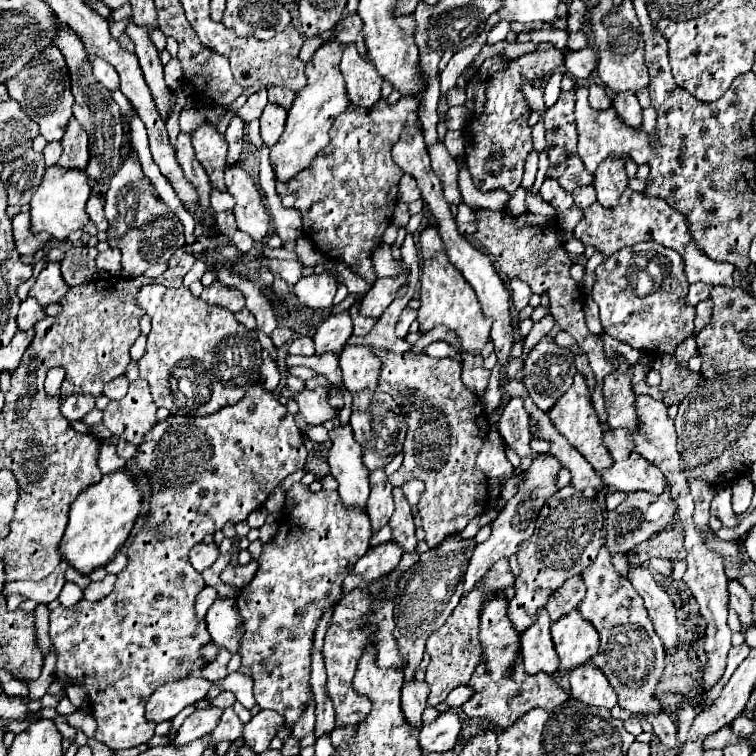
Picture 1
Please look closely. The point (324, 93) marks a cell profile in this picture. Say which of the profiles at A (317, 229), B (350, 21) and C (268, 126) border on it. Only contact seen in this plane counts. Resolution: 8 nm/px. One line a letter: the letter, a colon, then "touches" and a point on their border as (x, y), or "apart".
A: touches (319, 152)
B: touches (338, 39)
C: touches (283, 130)

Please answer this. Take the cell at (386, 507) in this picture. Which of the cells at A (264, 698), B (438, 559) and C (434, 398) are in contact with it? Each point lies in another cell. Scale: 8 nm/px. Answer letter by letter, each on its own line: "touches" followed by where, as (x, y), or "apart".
A: touches (368, 520)
B: apart
C: touches (389, 481)

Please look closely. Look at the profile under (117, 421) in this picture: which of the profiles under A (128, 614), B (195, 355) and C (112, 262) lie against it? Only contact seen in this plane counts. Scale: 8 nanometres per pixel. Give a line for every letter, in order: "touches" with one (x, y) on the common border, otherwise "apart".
A: touches (146, 433)
B: touches (149, 392)
C: apart

